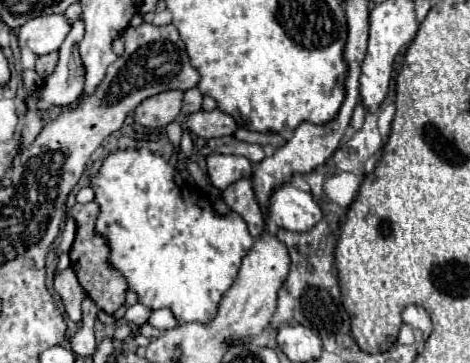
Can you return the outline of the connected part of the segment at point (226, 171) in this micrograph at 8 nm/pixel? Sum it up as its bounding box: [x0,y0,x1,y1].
[207,153,253,189]

